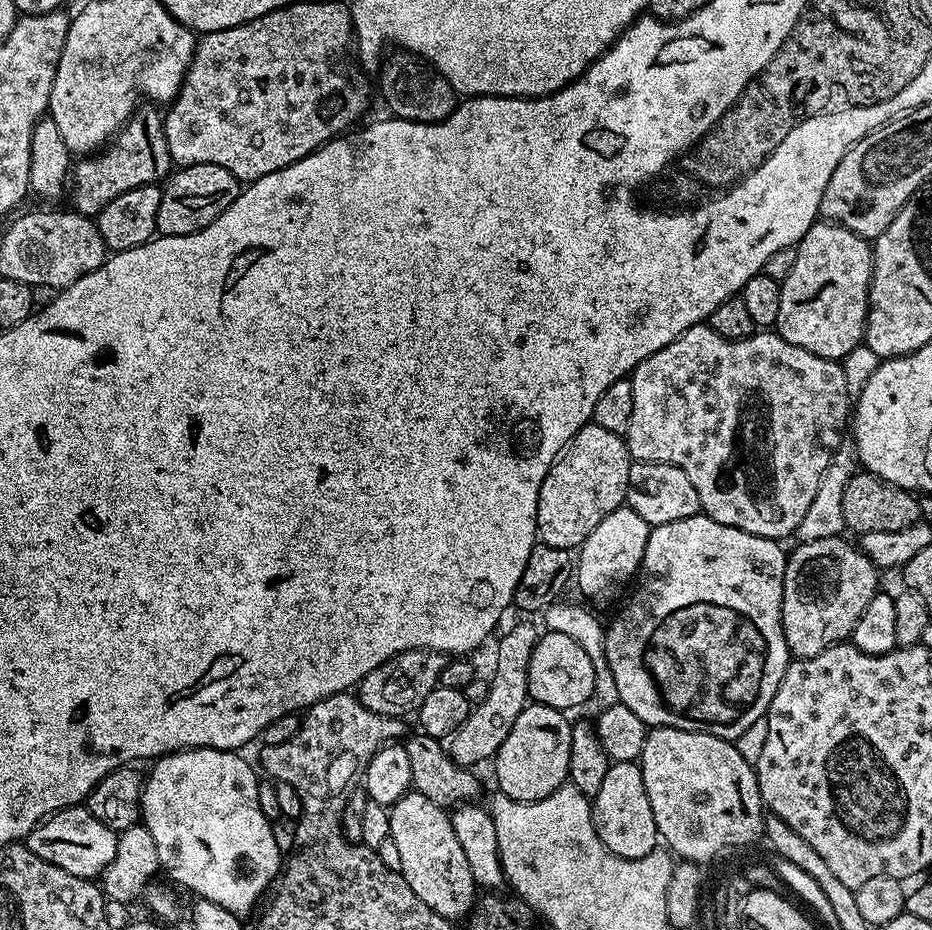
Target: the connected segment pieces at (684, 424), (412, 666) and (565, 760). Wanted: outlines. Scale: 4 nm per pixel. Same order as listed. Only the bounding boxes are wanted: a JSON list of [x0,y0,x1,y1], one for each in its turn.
[[626,322,850,541],[358,648,445,718],[494,702,573,802]]

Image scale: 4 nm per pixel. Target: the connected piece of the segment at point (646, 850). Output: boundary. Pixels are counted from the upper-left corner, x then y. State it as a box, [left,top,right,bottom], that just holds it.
[591,762,658,860]

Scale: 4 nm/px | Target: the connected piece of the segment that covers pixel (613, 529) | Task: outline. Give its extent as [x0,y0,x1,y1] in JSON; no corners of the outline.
[574,508,650,600]

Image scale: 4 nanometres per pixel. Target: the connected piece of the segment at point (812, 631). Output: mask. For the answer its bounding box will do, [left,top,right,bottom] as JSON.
[780,536,881,657]

